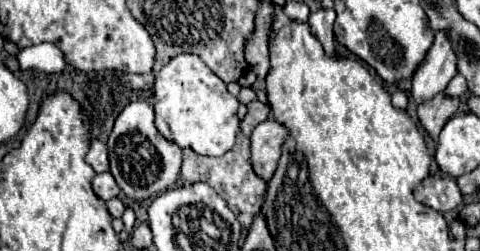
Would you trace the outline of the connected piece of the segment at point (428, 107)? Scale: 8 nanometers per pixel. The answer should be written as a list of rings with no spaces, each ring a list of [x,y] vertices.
[[[437,94],[435,98],[417,106],[419,122],[433,140],[437,140],[445,122],[457,112],[457,106],[459,106],[459,98],[449,98],[445,94]]]

